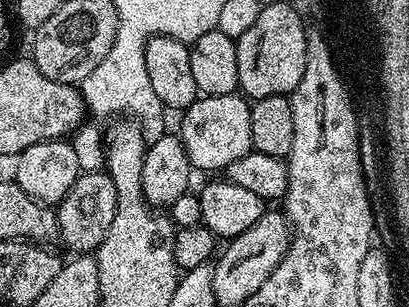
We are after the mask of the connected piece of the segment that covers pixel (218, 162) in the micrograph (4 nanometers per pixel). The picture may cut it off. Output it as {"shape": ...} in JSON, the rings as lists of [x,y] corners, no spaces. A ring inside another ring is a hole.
{"shape":[[[216,94],[215,96],[199,95],[181,113],[182,129],[180,135],[184,142],[184,150],[188,150],[191,169],[208,174],[221,173],[236,158],[244,158],[251,152],[252,122],[250,121],[251,101],[245,95]]]}

